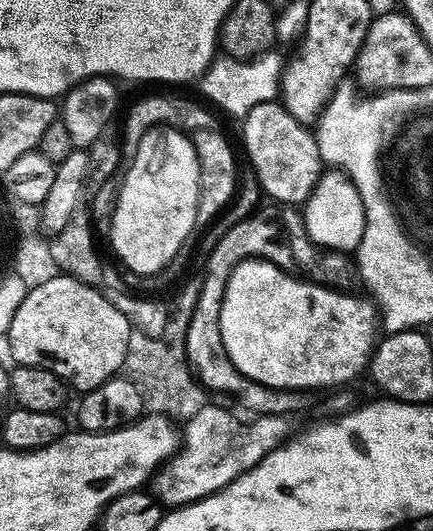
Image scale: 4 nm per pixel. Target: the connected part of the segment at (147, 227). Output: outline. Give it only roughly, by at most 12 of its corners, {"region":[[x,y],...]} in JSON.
{"region":[[187,132],[142,135],[106,237],[130,272],[160,273],[193,236]]}

